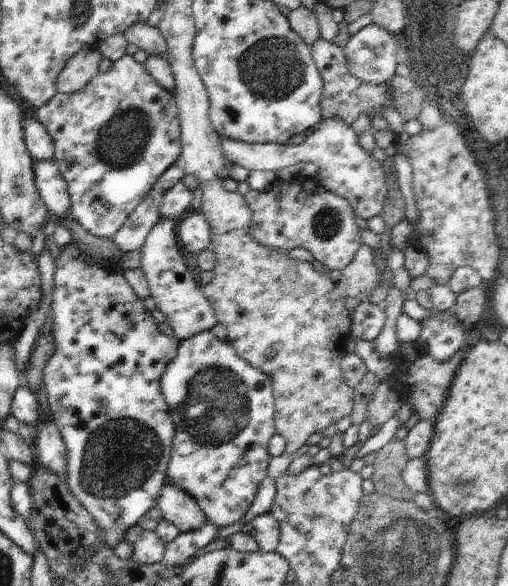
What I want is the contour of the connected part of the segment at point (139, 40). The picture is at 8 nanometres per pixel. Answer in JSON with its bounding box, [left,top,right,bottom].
[123,22,167,60]

